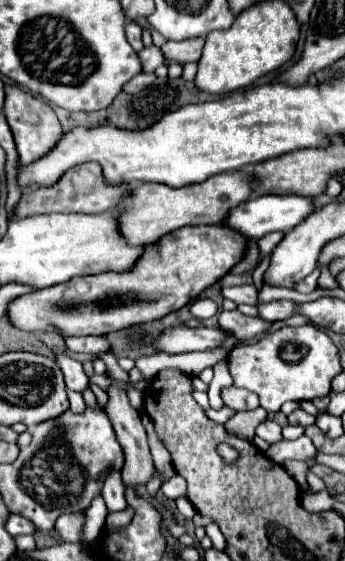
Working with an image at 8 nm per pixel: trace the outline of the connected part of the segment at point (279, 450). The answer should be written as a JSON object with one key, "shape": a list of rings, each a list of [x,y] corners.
{"shape":[[[301,436],[297,440],[275,442],[273,446],[269,446],[269,450],[265,454],[277,464],[283,464],[285,460],[299,460],[299,462],[305,462],[309,468],[313,464],[317,464],[317,460],[315,460],[317,450],[307,436]]]}

